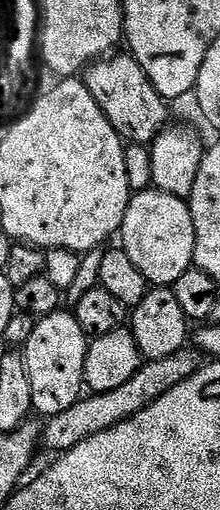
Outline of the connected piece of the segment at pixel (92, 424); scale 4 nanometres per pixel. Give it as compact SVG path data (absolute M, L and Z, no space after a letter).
M183 350L168 358L145 361L140 370L136 370L136 374L132 374L132 378L124 382L124 386L118 387L117 390L83 395L72 406L68 406L64 414L49 417L45 421L46 429L43 427L40 432L41 443L48 451L54 452L53 454L72 450L72 446L80 446L80 442L96 434L104 434L104 430L112 430L112 426L140 414L140 410L152 406L156 398L168 394L172 386L180 386L180 382L192 378L192 374L196 374L203 364L203 357L194 350Z

